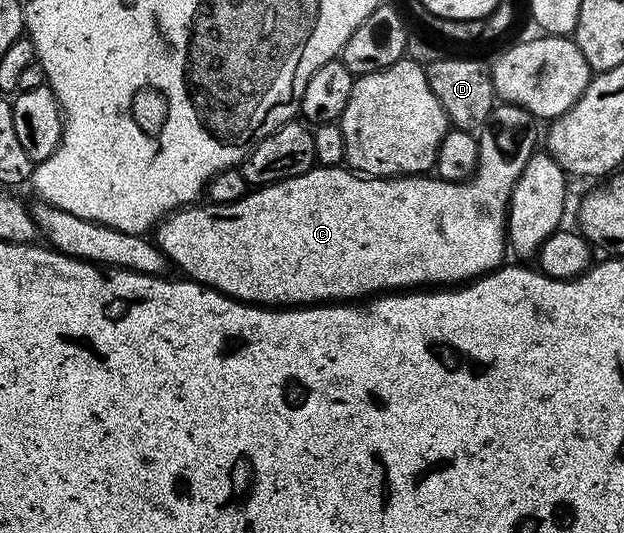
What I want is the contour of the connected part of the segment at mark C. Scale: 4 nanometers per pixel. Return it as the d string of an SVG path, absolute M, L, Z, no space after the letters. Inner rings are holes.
M500 103L493 108L492 116L487 125L479 130L478 140L480 142L480 158L478 159L478 167L475 173L468 178L467 181L441 181L435 175L421 175L419 177L365 177L347 167L314 167L306 175L298 175L294 179L286 179L282 183L274 183L273 185L261 185L253 188L242 199L238 199L234 203L226 203L225 205L213 205L211 203L193 203L183 209L176 210L175 213L168 214L159 225L154 229L154 240L156 246L168 256L169 262L173 266L177 265L181 269L185 278L197 281L200 285L209 285L210 288L216 289L219 293L225 293L227 297L232 297L236 301L247 301L249 305L262 305L265 307L303 307L306 305L318 305L321 303L352 303L357 299L368 299L373 295L383 295L389 291L412 291L417 287L455 287L463 285L467 282L474 281L478 277L484 276L485 273L492 272L493 269L499 269L505 264L506 258L506 226L508 224L508 200L512 198L512 188L514 183L518 183L518 175L522 175L522 171L526 167L528 160L532 158L533 153L537 152L536 145L536 125L537 118L526 112L522 107L517 105L509 105Z

